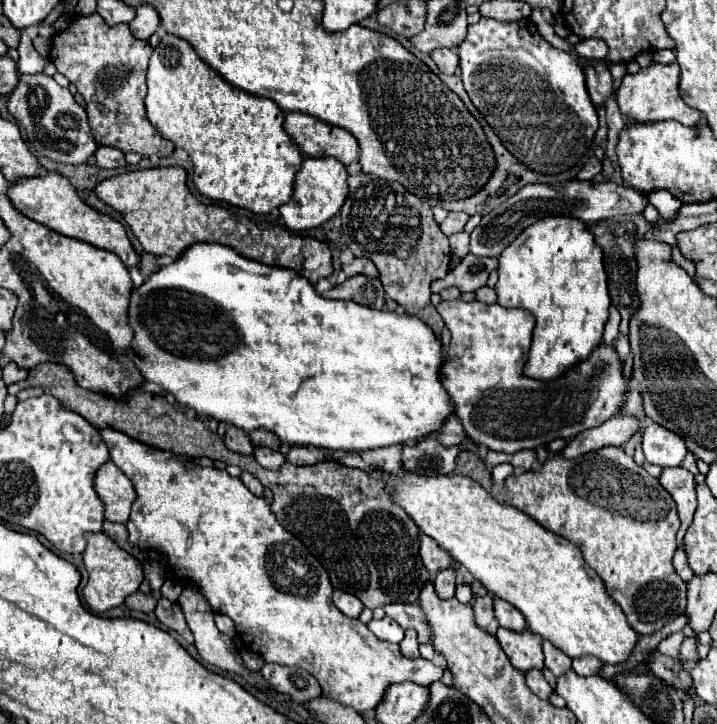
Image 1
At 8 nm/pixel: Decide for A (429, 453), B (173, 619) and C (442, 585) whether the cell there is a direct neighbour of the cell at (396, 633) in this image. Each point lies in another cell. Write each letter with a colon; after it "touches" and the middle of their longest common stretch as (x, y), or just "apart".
A: apart
B: apart
C: apart

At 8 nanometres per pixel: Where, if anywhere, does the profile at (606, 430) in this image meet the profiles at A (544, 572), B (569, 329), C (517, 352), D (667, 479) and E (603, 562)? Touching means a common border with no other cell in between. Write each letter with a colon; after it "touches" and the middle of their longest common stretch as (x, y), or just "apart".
A: apart
B: apart
C: touches (593, 427)
D: apart
E: touches (586, 453)

